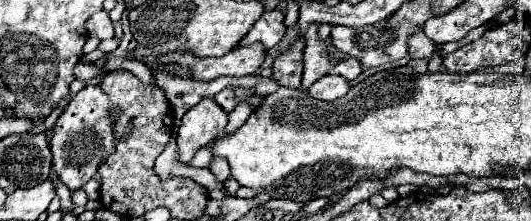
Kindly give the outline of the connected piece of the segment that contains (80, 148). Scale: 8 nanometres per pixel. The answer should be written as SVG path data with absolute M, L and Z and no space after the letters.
M85 85L77 95L71 97L65 111L59 115L53 127L53 169L59 179L71 189L81 189L99 169L99 165L113 151L113 123L115 119L109 115L115 111L115 105L107 99L99 85Z

